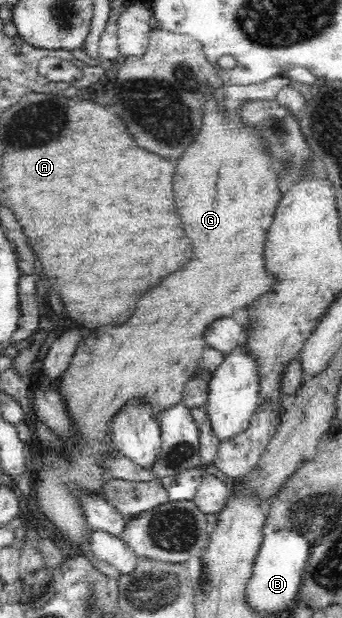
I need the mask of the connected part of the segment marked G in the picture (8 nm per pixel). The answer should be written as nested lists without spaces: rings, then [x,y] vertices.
[[[206,91],[208,99],[204,106],[204,123],[200,135],[196,135],[196,143],[188,147],[184,153],[184,159],[178,161],[176,167],[176,209],[180,211],[182,223],[186,225],[184,231],[192,239],[192,249],[196,249],[192,261],[188,261],[180,271],[174,275],[168,275],[160,285],[152,287],[148,293],[144,293],[138,299],[136,311],[132,319],[128,319],[124,325],[118,327],[98,327],[80,341],[76,353],[72,355],[72,362],[64,374],[60,377],[60,385],[56,395],[62,393],[66,399],[68,411],[82,435],[82,445],[78,449],[68,447],[68,455],[52,453],[52,463],[44,465],[38,477],[36,497],[38,505],[46,513],[46,517],[58,527],[58,531],[64,535],[64,541],[70,547],[78,547],[88,535],[92,535],[94,527],[87,522],[87,513],[83,507],[83,501],[79,495],[94,495],[94,498],[104,498],[104,479],[108,477],[98,463],[102,461],[100,455],[104,451],[112,451],[117,447],[113,426],[115,425],[114,413],[118,413],[130,399],[142,397],[144,403],[154,418],[162,412],[182,402],[181,396],[185,384],[195,378],[199,359],[206,348],[202,337],[208,329],[208,323],[220,319],[220,315],[232,315],[236,309],[248,307],[256,295],[264,295],[268,287],[272,287],[272,279],[264,275],[264,239],[268,233],[268,227],[272,223],[272,215],[276,211],[276,205],[282,199],[283,193],[278,188],[278,177],[272,162],[265,153],[260,155],[260,147],[256,147],[257,131],[244,131],[236,133],[234,129],[242,129],[240,119],[236,119],[236,113],[224,113],[226,109],[221,104],[222,99],[215,96],[212,91]]]

